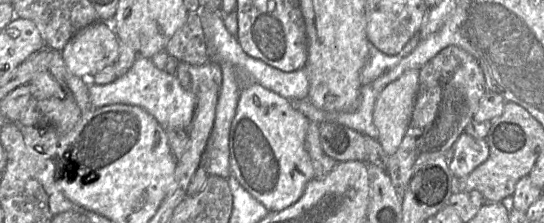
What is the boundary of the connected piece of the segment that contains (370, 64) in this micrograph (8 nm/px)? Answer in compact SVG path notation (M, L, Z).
M420 31L416 33L396 55L387 55L369 41L369 58L361 72L361 83L368 84L390 70L408 56L421 40Z

